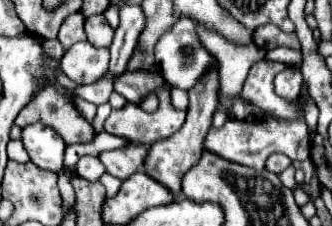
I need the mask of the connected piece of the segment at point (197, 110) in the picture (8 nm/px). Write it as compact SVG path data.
M217 61L215 65L211 65L211 69L207 69L201 81L197 81L197 85L187 91L187 95L189 95L189 109L187 109L187 119L183 127L175 135L151 145L147 159L143 163L145 173L157 183L161 183L163 187L167 187L173 193L175 201L179 201L181 197L183 173L187 173L187 169L191 169L191 165L195 165L199 161L199 155L203 153L203 137L207 135L211 121L213 121L213 113L219 107L219 65Z

